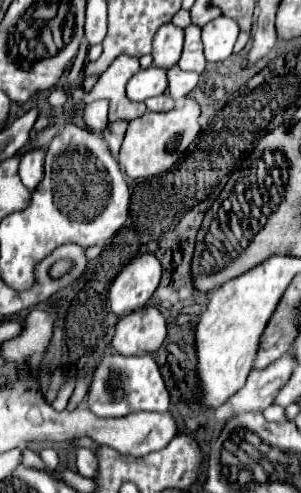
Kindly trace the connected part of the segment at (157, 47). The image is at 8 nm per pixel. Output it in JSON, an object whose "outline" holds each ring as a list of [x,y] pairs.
{"outline":[[[172,22],[158,28],[154,36],[154,66],[158,68],[170,68],[180,60],[182,54],[182,42],[184,42],[184,30],[174,26]]]}

